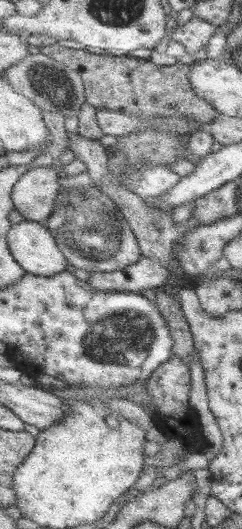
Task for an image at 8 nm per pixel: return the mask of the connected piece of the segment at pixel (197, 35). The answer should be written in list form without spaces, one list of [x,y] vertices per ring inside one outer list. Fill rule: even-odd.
[[[194,16],[185,25],[178,26],[173,38],[186,46],[188,53],[196,54],[202,52],[202,48],[207,48],[210,40],[218,33],[220,27]]]

